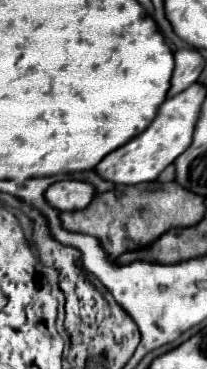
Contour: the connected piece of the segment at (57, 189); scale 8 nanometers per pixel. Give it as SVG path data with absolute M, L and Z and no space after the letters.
M61 180L47 188L45 198L55 210L63 212L63 210L83 210L91 202L93 194L95 190L87 182Z

